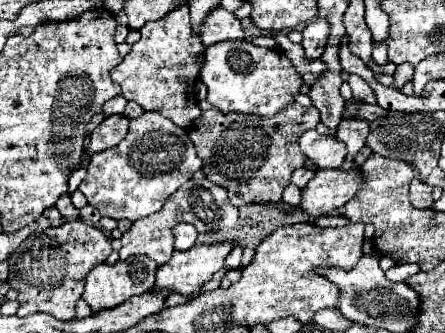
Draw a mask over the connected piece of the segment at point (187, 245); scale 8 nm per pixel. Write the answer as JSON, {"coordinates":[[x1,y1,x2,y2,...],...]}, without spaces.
{"coordinates":[[179,223,177,227,173,227,173,235,175,235,175,249,177,251,191,249,197,241,197,231,189,223]]}

